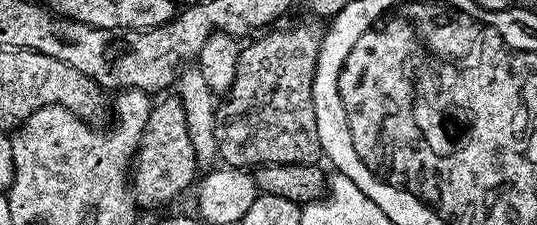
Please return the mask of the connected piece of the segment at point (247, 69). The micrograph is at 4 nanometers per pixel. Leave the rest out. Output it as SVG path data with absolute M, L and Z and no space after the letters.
M311 17L306 21L302 21L291 29L277 29L265 32L257 36L256 41L247 46L245 44L239 53L238 67L235 70L235 79L232 82L231 89L225 95L223 101L217 108L217 128L219 135L217 136L217 156L219 160L230 167L239 167L241 169L254 169L258 166L266 164L317 164L322 157L321 141L318 139L317 118L314 115L313 103L313 77L316 72L318 53L321 51L321 41L324 40L325 24L316 17Z

